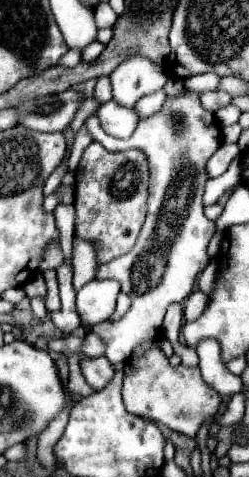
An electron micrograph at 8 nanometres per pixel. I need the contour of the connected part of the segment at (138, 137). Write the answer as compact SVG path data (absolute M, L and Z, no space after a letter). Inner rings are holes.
M183 92L181 96L175 98L167 98L163 104L163 110L159 110L159 114L153 114L149 118L143 118L139 122L139 126L135 128L135 132L125 138L113 138L107 136L97 118L91 116L87 120L87 128L89 134L93 136L93 140L101 142L107 150L119 150L119 144L127 144L129 148L139 148L145 152L147 162L149 162L149 200L147 200L147 218L145 224L139 232L139 238L135 242L135 248L129 254L123 254L107 264L101 264L97 268L95 278L103 280L103 278L113 278L121 284L121 292L131 296L131 308L118 321L105 321L95 325L95 332L107 342L107 360L117 366L117 364L125 364L129 360L129 356L133 354L133 348L139 346L139 342L149 342L151 338L159 336L161 324L163 324L163 316L169 304L173 302L183 302L189 298L189 294L195 288L195 280L197 274L202 272L210 261L207 254L207 244L211 240L211 236L215 234L215 222L211 222L205 214L203 214L203 204L201 204L201 196L203 196L203 186L209 180L207 178L207 158L211 158L211 154L221 146L221 130L215 122L215 116L207 110L203 110L199 94L195 92Z

